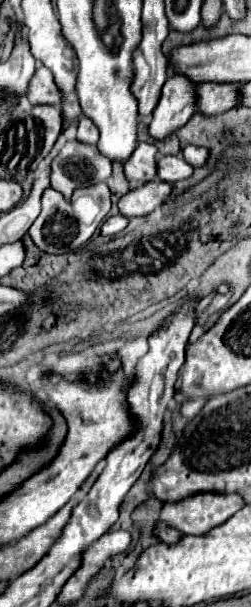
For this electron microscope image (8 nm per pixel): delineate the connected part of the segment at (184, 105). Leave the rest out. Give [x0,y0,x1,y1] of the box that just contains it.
[149,77,195,141]

